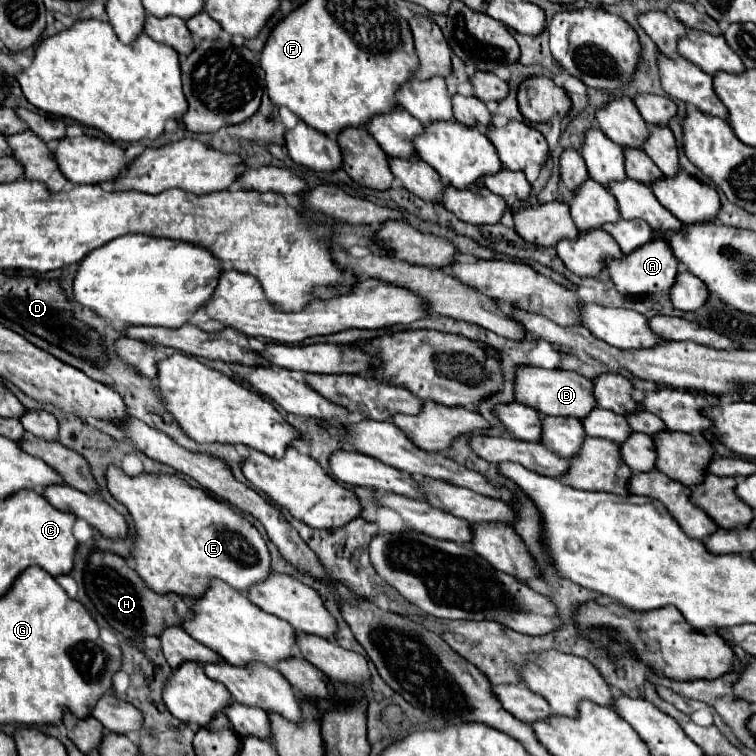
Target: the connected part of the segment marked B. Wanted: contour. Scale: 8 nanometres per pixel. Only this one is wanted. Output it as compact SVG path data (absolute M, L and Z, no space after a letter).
M519 366L515 394L517 394L517 402L537 408L543 416L585 418L591 410L597 408L597 400L593 396L593 382L569 370L545 370L545 368Z

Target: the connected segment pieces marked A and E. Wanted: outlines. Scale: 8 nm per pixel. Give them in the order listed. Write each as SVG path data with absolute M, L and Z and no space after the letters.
M653 240L633 250L631 254L623 254L621 258L603 258L605 270L621 294L651 294L669 290L673 278L677 274L677 260L673 260L673 252L669 252L669 244L661 244L661 240Z
M111 464L105 478L111 496L129 510L135 522L137 536L129 556L135 572L153 592L175 592L191 602L203 594L211 578L221 578L235 590L247 590L271 572L267 544L257 528L229 504L189 486L177 474L129 476Z

